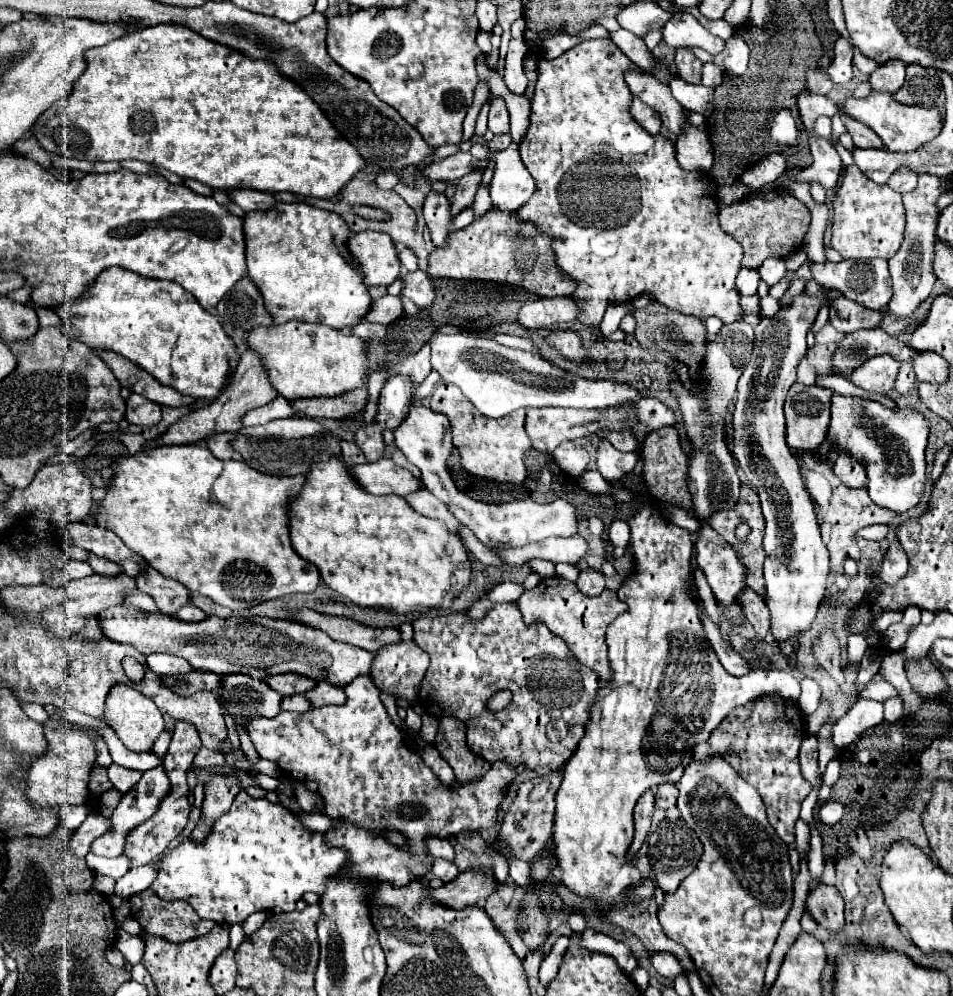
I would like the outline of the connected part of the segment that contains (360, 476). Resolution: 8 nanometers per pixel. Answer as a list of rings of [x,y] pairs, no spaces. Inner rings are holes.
[[[379,459],[375,463],[363,463],[355,465],[353,473],[357,481],[373,495],[401,495],[407,497],[413,491],[421,491],[421,481],[411,475],[407,469],[397,467],[391,459]]]

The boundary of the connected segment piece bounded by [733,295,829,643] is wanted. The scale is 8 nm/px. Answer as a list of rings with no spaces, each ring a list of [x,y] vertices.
[[[807,295],[793,299],[791,307],[781,309],[777,321],[761,321],[755,327],[755,347],[739,383],[733,411],[733,457],[745,471],[747,481],[755,485],[765,515],[765,585],[771,611],[771,631],[775,641],[793,639],[805,633],[817,613],[827,587],[829,553],[821,539],[817,513],[813,509],[805,477],[797,459],[785,443],[783,403],[795,381],[795,367],[807,353],[805,335],[815,321],[819,301]]]

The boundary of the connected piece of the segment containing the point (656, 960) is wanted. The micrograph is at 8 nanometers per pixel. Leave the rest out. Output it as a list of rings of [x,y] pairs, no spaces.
[[[651,953],[651,965],[667,979],[673,979],[681,973],[681,965],[671,953]]]

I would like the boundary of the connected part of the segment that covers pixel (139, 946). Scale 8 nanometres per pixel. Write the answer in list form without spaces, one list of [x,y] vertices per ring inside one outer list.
[[[119,929],[114,945],[123,953],[123,957],[127,959],[129,965],[141,963],[141,957],[143,957],[143,941],[141,941],[141,937],[129,935],[129,933],[125,933],[123,929]]]

